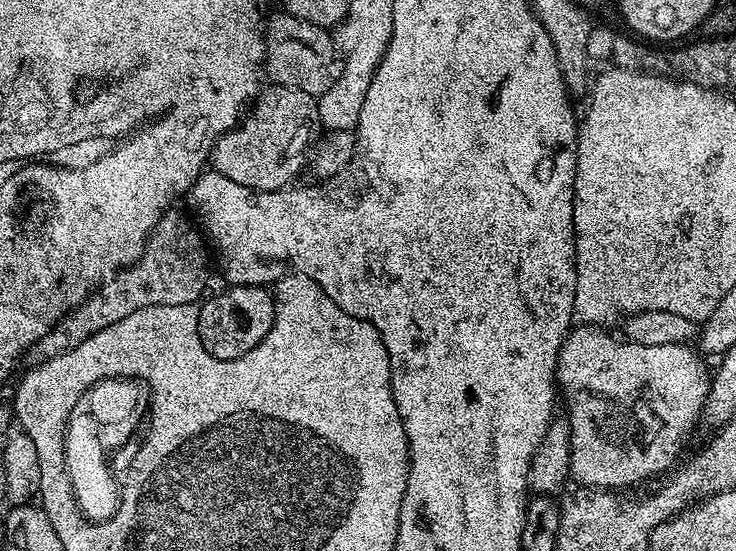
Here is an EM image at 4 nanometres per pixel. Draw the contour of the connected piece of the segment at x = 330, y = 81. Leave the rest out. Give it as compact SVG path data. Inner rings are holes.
M279 14L266 24L266 76L273 85L302 90L314 98L338 82L342 61L333 33L310 22Z

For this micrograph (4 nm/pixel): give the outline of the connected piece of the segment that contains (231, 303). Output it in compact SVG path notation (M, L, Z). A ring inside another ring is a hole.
M238 284L225 289L217 296L209 295L199 305L196 325L202 346L211 356L219 360L237 360L242 354L254 350L262 338L266 338L276 317L276 301L273 293L264 286Z

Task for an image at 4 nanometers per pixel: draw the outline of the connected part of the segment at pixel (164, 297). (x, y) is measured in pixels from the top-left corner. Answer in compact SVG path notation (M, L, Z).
M176 210L165 212L163 218L156 223L156 229L148 237L144 252L138 259L111 273L87 300L65 315L55 328L51 328L34 346L35 359L49 360L67 352L74 342L98 334L98 330L106 330L106 326L114 326L114 322L122 322L122 318L126 318L126 314L134 314L134 310L142 310L146 306L196 304L205 295L204 279L208 276L210 256L201 233L194 227L193 221L189 220L179 216Z

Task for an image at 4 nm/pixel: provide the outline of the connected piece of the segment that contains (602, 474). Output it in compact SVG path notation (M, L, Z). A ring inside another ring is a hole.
M576 326L571 329L570 334L565 335L559 352L556 355L555 381L559 395L562 397L562 408L566 413L568 430L570 432L570 444L568 446L568 471L571 479L577 485L585 488L598 488L601 490L624 490L627 484L636 484L639 480L647 478L651 472L658 472L668 464L668 456L676 450L676 440L680 439L684 432L692 426L692 416L701 413L702 401L708 396L710 383L707 375L700 376L699 351L691 352L687 343L668 345L640 345L631 342L619 344L612 336L604 336L605 329L600 326Z

